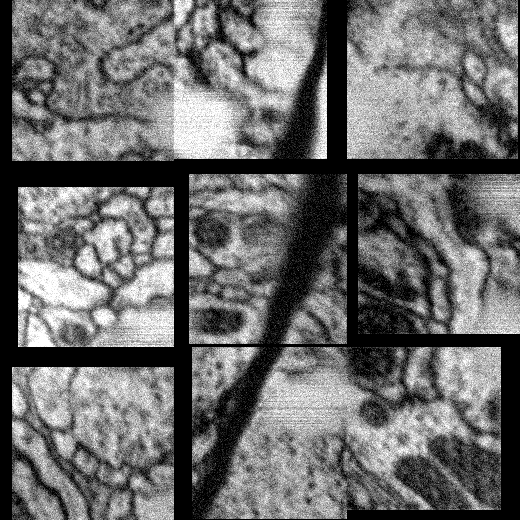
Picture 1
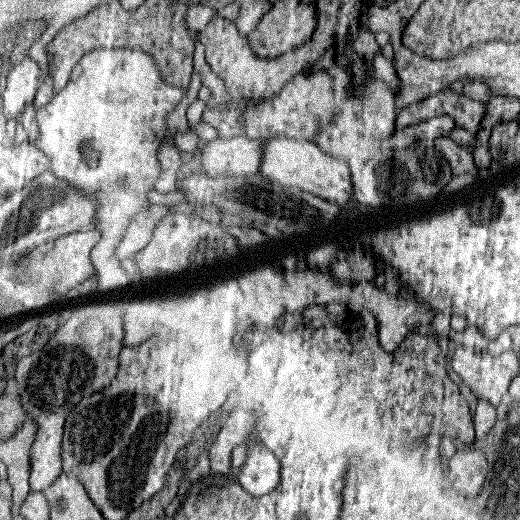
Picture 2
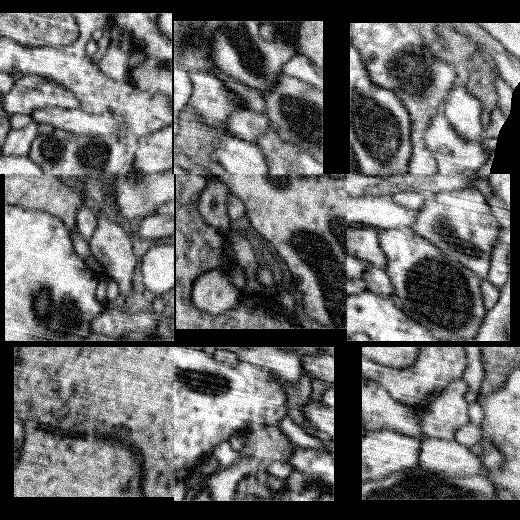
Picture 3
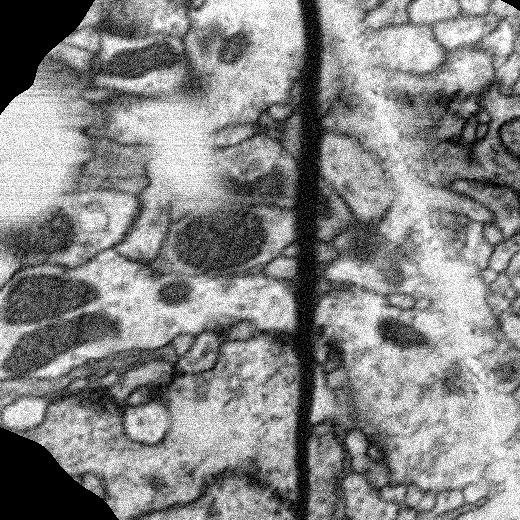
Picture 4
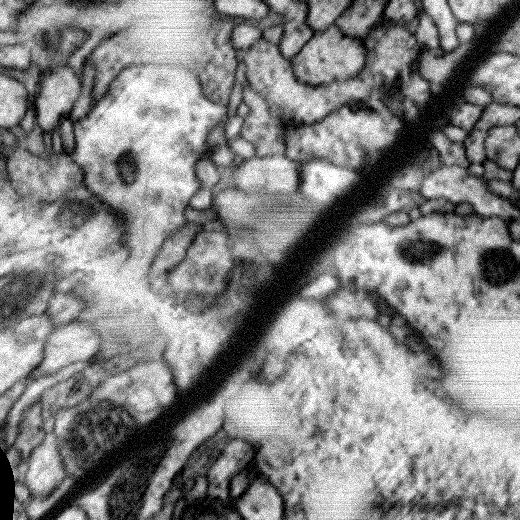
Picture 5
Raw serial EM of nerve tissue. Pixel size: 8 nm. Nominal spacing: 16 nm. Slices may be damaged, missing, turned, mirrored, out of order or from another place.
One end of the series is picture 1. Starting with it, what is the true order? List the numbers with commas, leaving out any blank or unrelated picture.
1, 3, 4, 5, 2

